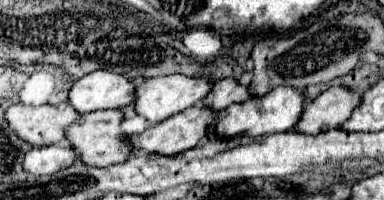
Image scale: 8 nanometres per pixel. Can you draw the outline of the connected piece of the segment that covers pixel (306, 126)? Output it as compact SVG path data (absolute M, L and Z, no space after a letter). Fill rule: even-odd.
M329 87L317 99L307 103L297 123L297 131L317 135L317 131L337 129L351 117L351 113L355 111L355 107L361 105L361 101L361 95L355 93L351 87Z

